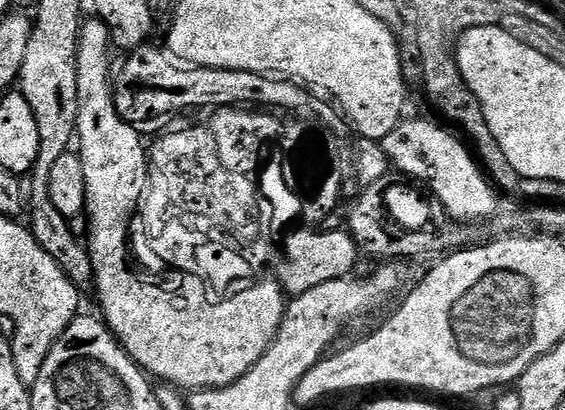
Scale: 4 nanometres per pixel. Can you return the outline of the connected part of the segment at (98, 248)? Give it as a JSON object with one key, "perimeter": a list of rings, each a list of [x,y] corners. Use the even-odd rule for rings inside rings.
{"perimeter":[[[92,16],[92,19],[85,21],[80,28],[80,43],[78,44],[78,120],[76,121],[76,138],[78,139],[78,153],[82,160],[82,172],[86,175],[86,204],[84,209],[86,211],[86,245],[88,248],[88,255],[94,264],[94,276],[96,277],[94,283],[94,295],[100,301],[99,313],[102,315],[102,321],[112,335],[116,337],[121,348],[126,351],[136,365],[144,371],[145,374],[151,376],[153,379],[159,380],[161,383],[183,388],[188,392],[195,392],[198,390],[211,390],[222,386],[228,386],[231,382],[237,382],[254,364],[258,364],[258,360],[266,352],[266,348],[274,340],[277,330],[280,329],[280,322],[284,319],[284,311],[286,309],[286,295],[275,281],[260,282],[257,286],[252,286],[249,290],[240,290],[233,298],[228,298],[225,302],[207,302],[204,299],[206,296],[206,286],[192,286],[192,274],[188,274],[188,286],[184,286],[184,290],[180,290],[180,294],[176,294],[176,290],[156,290],[156,285],[150,284],[150,296],[156,298],[138,298],[138,286],[134,286],[133,277],[128,277],[130,265],[125,261],[125,253],[130,249],[130,242],[124,238],[113,238],[114,236],[114,216],[113,214],[132,214],[135,215],[140,209],[140,204],[144,196],[144,189],[150,184],[150,150],[140,137],[141,131],[135,130],[130,124],[126,124],[126,120],[122,120],[122,116],[116,107],[116,99],[114,97],[114,82],[110,77],[108,78],[108,48],[110,49],[109,28],[107,24],[100,20],[99,17]]]}

